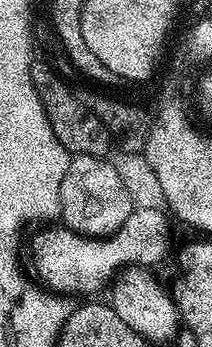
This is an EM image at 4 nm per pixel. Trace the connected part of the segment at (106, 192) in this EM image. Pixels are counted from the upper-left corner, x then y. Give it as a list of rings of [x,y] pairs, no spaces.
[[[77,154],[66,168],[60,189],[60,218],[67,229],[93,238],[116,233],[132,214],[134,201],[128,195],[124,178],[104,158]]]

